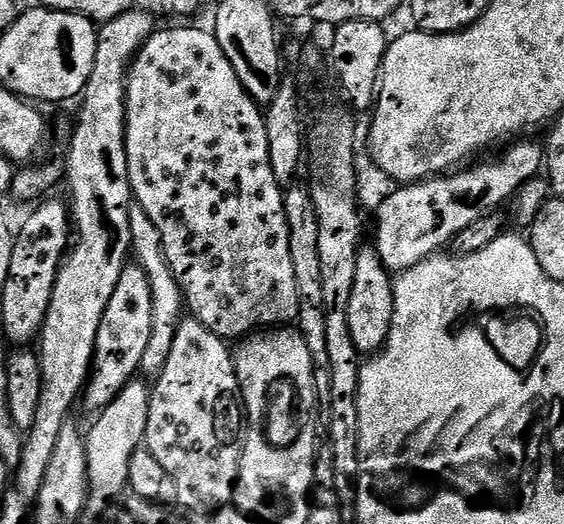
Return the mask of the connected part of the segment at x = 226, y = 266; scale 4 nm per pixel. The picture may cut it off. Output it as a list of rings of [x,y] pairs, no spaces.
[[[157,29],[132,59],[126,88],[126,156],[134,202],[145,209],[154,227],[160,231],[166,260],[183,290],[183,298],[193,317],[225,340],[240,340],[261,328],[284,328],[299,319],[300,301],[298,284],[294,280],[294,263],[290,261],[290,228],[286,224],[284,190],[274,176],[274,168],[270,168],[270,140],[266,140],[264,110],[257,106],[246,88],[242,88],[238,72],[234,72],[230,60],[226,60],[226,52],[222,52],[222,44],[218,44],[211,29]]]

